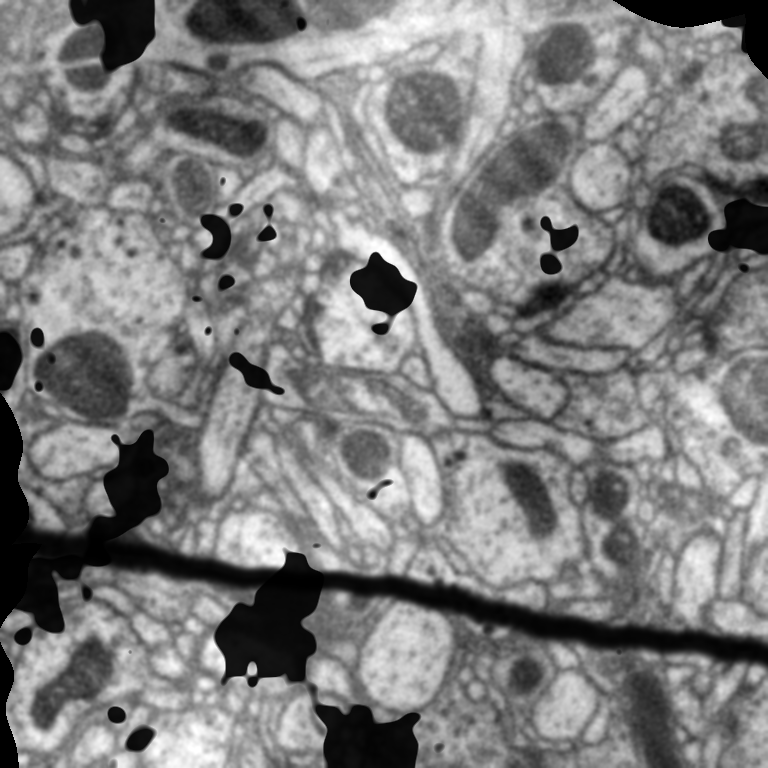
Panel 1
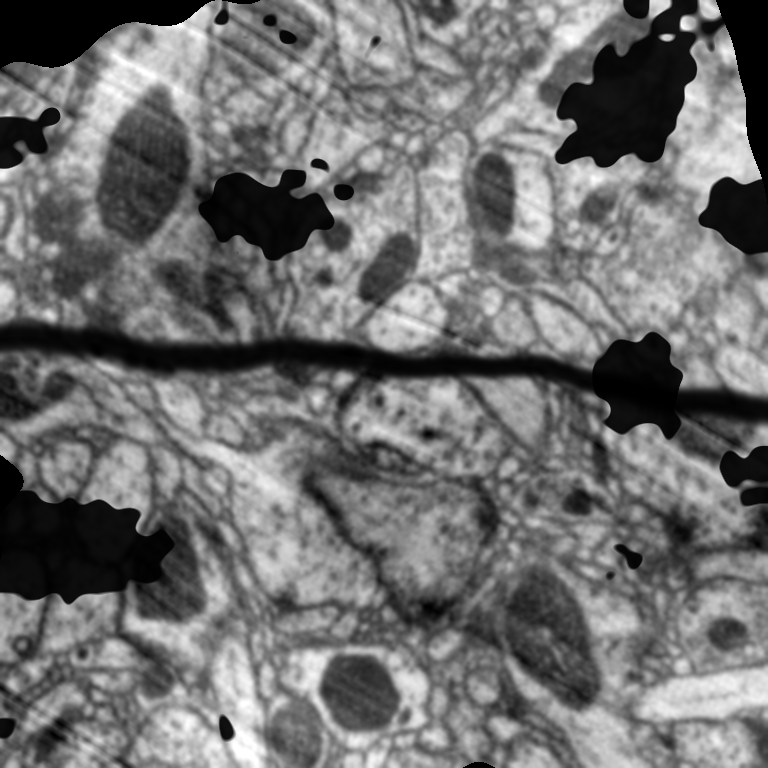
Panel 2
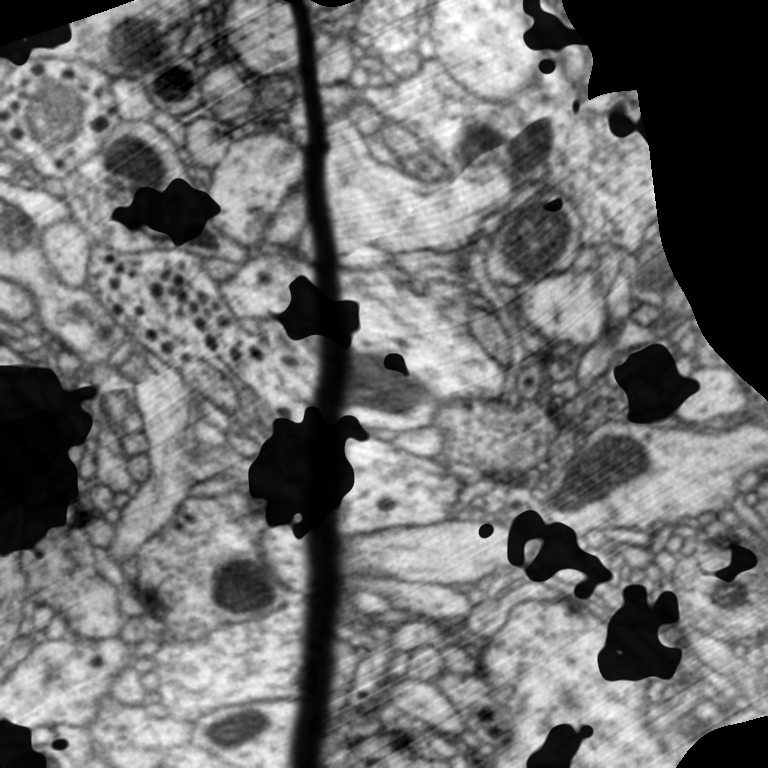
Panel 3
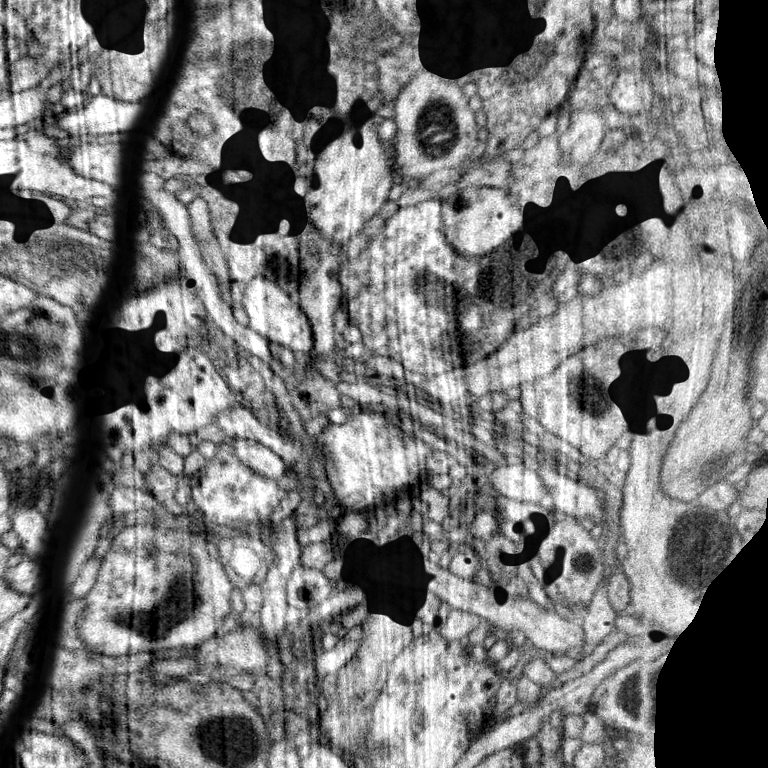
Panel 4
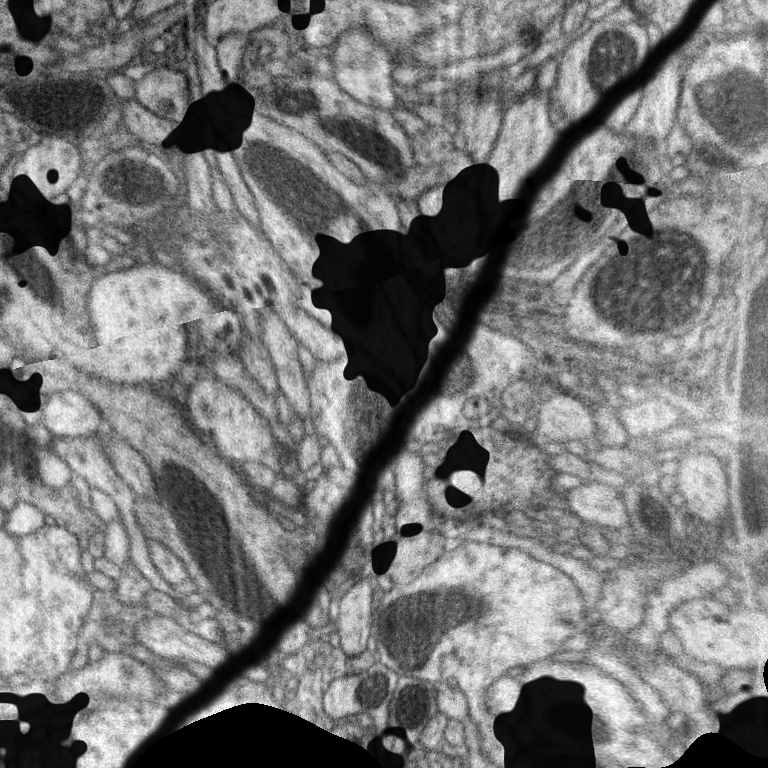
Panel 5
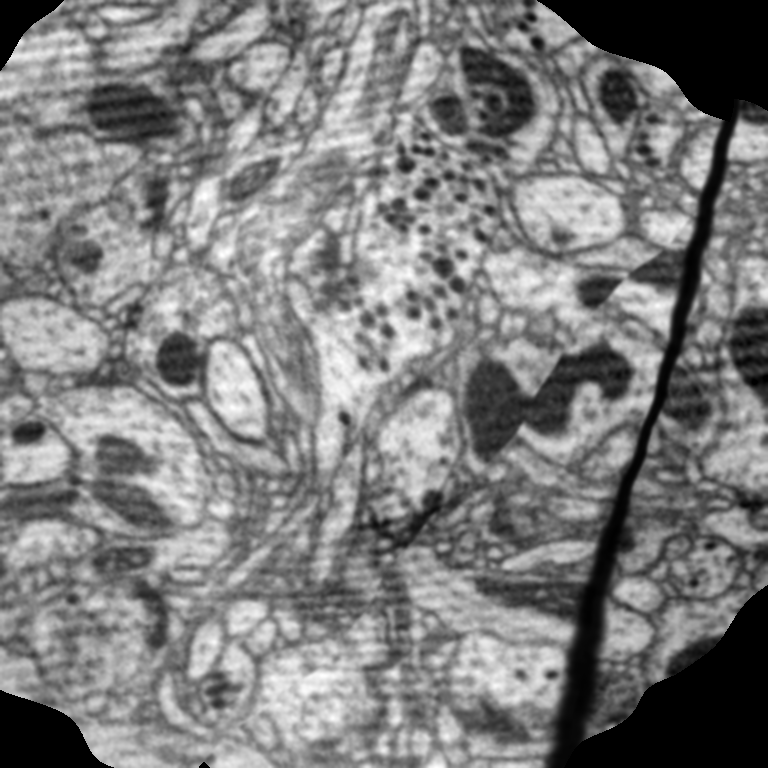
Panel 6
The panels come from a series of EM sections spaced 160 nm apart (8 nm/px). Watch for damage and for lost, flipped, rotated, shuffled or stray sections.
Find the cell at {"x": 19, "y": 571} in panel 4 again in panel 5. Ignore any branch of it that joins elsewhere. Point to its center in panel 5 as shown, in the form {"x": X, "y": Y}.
{"x": 66, "y": 414}

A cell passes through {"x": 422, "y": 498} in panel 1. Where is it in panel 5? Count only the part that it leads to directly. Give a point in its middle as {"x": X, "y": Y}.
{"x": 316, "y": 340}

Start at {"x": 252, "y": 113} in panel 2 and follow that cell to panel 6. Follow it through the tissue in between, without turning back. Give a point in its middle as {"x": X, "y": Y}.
{"x": 101, "y": 262}

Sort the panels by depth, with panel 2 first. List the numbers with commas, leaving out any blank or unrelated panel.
2, 3, 6, 4, 1, 5

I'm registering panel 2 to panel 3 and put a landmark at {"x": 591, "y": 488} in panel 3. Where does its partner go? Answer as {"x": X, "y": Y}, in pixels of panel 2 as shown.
{"x": 540, "y": 575}

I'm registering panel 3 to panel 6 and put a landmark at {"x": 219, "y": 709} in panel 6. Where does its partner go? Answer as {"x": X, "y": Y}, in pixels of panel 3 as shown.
{"x": 523, "y": 738}

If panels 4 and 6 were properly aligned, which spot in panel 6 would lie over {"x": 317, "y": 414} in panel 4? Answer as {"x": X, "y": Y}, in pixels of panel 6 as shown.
{"x": 313, "y": 491}

